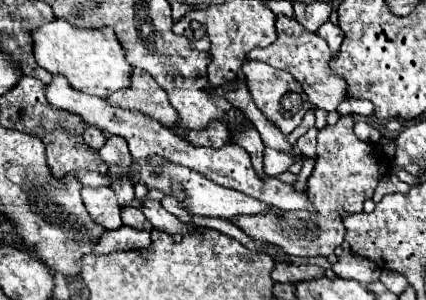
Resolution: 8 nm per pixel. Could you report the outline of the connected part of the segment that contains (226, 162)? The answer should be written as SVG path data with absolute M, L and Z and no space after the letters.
M52 75L50 85L46 85L46 99L50 101L50 105L58 107L58 109L66 109L70 113L80 115L88 125L94 125L110 135L120 135L126 139L128 149L134 157L134 161L138 163L146 163L150 157L158 155L164 157L172 163L184 165L188 169L198 171L200 175L204 175L206 179L222 185L222 187L230 187L236 191L242 191L254 199L260 199L272 207L278 207L282 211L294 211L294 209L312 209L312 203L306 197L306 191L296 191L292 185L280 183L276 177L268 177L268 179L260 179L252 167L250 155L246 153L246 149L242 149L240 145L234 143L226 143L220 149L214 147L194 147L190 143L186 143L184 139L180 139L174 131L158 125L158 121L138 113L138 111L128 111L128 109L120 109L120 107L112 107L108 105L104 99L88 95L88 93L78 93L78 89L72 89L72 85L66 81L64 75Z

